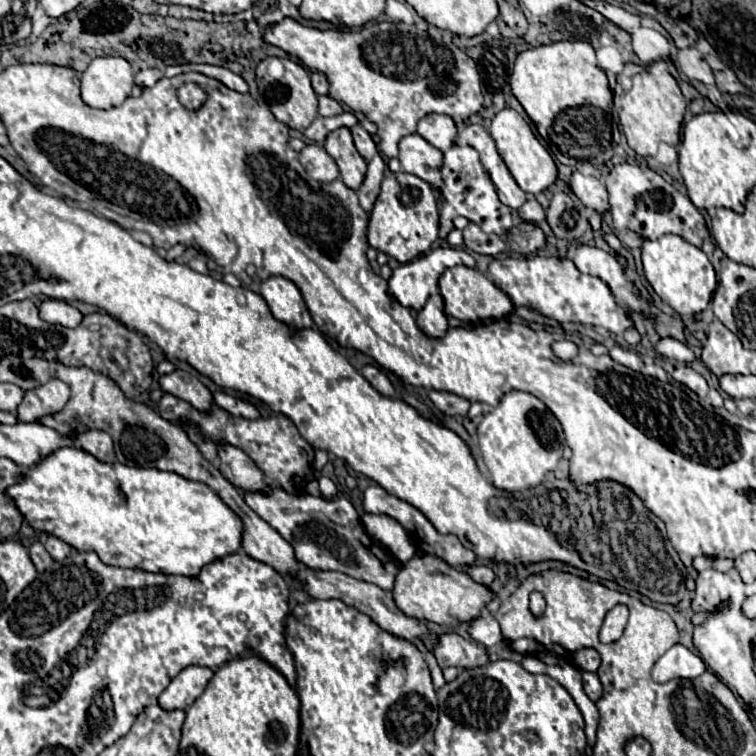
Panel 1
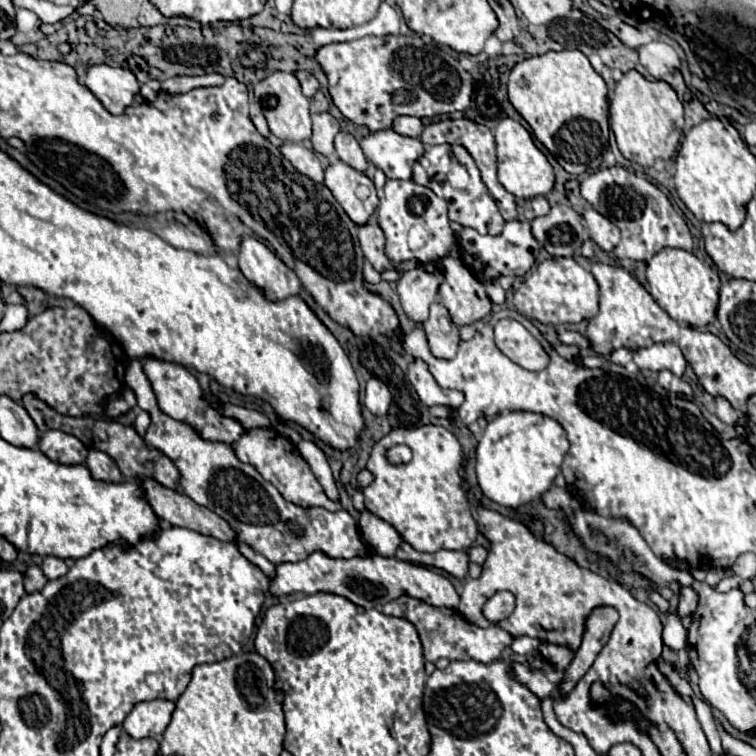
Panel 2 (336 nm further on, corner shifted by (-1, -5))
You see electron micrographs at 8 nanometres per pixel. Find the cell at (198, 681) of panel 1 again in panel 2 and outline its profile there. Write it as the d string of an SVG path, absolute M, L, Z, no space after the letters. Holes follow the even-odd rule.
M151 700L141 702L133 708L133 712L125 718L123 728L133 738L161 736L167 724L171 722L171 714L175 710L175 702L171 700Z

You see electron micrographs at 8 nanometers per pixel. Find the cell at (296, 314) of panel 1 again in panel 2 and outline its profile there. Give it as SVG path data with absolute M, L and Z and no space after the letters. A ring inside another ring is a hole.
M245 238L241 242L239 270L253 286L259 286L271 302L279 302L279 298L297 296L301 292L297 274L255 238Z

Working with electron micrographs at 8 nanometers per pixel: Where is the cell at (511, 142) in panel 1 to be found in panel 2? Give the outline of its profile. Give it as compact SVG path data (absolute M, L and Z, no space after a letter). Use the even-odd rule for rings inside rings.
M505 118L499 122L497 130L497 176L499 182L517 198L535 198L547 194L555 184L555 174L543 152L535 146L531 134L515 120Z

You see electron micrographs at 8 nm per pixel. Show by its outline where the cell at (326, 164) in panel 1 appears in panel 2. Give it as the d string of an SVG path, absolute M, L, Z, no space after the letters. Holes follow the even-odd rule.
M285 142L279 150L301 174L309 176L313 182L323 182L325 170L323 170L319 158L315 156L315 152L307 150L303 144L295 144L295 142Z

